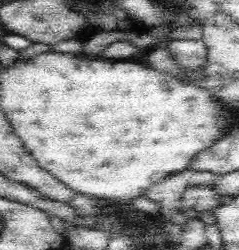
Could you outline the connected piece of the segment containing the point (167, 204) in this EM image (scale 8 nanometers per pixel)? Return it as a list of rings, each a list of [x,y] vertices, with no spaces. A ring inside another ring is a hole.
[[[176,172],[176,175],[170,175],[160,183],[152,185],[146,196],[160,206],[161,210],[157,214],[160,215],[160,219],[180,225],[183,229],[189,219],[182,211],[182,195],[190,186],[182,172]]]

